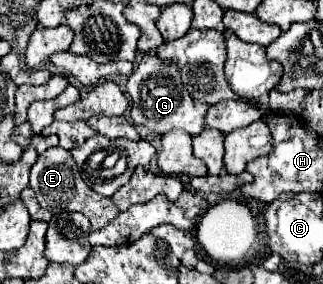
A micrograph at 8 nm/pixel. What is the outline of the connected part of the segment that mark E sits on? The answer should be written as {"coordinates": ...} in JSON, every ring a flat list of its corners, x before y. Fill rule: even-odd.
{"coordinates":[[52,147,38,157,38,161,30,169,30,187,36,193,36,199,44,209,48,209,50,213,78,211,78,213,82,213,90,219,92,231,106,227,120,213,110,197,102,197,102,195,98,195,96,191,92,191,90,187,84,185,72,155,62,147]]}

